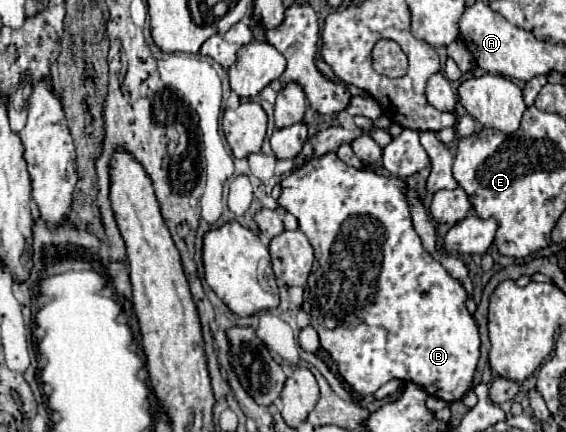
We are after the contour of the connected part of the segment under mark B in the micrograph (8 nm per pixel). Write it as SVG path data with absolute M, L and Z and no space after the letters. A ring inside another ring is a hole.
M325 153L317 159L311 159L309 163L305 163L303 167L295 169L289 177L285 177L281 181L281 195L279 195L279 205L283 209L287 209L291 215L297 217L299 221L299 229L307 235L307 239L311 241L315 255L317 255L317 263L319 269L315 269L305 285L305 293L303 293L303 305L301 309L305 309L305 313L309 315L309 325L319 333L321 339L321 347L329 351L331 359L337 363L339 367L339 375L341 379L359 395L373 395L381 385L385 385L391 379L401 379L401 381L411 381L417 383L427 395L443 399L447 403L459 401L467 395L467 391L471 389L471 381L475 375L475 367L479 361L479 331L477 325L473 321L473 317L469 315L465 301L467 301L467 293L465 287L459 279L451 277L445 267L435 261L421 245L419 235L413 229L413 221L411 221L411 207L407 201L407 187L411 187L409 181L399 179L399 177L391 177L391 175L379 175L367 169L355 169L347 163L343 163L335 153ZM349 311L367 311L367 321L359 321L357 325L343 325L343 315Z

